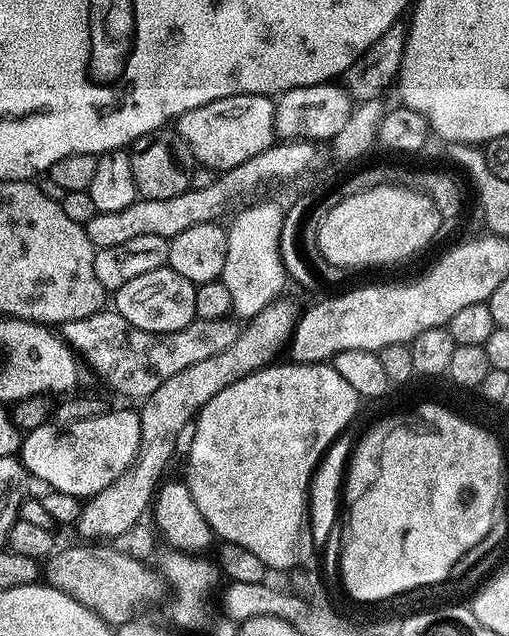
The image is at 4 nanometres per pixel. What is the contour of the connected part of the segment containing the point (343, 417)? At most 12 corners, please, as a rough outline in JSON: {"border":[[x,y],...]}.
{"border":[[332,363],[212,396],[183,481],[269,570],[312,549],[309,484],[359,397]]}

